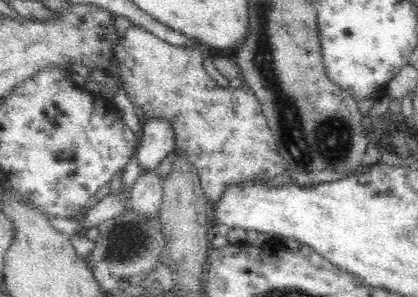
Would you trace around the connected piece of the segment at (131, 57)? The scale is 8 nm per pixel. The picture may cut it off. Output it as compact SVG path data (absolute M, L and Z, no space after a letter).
M130 25L124 37L115 45L120 62L120 76L134 105L142 106L147 117L159 117L174 124L174 151L187 155L192 168L200 174L202 190L210 204L224 187L254 178L270 180L287 168L288 162L279 153L274 134L269 128L256 94L245 84L242 88L222 88L210 78L202 66L207 54L193 47L174 47L152 33Z

